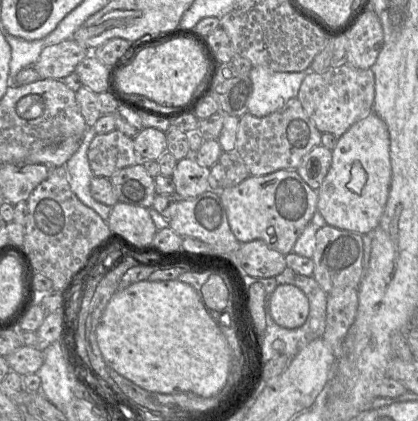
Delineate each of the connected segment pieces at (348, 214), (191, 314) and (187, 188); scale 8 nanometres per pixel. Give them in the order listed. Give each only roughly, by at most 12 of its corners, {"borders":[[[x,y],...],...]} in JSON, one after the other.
{"borders":[[[372,111],[338,138],[317,190],[329,226],[367,234],[390,182]],[[179,280],[117,290],[106,364],[162,394],[216,395],[230,348]],[[193,155],[179,160],[171,176],[184,199],[209,190],[210,168]]]}

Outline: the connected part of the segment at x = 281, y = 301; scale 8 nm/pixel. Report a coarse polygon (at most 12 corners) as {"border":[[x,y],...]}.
{"border":[[278,285],[268,312],[280,327],[307,320],[307,296],[296,286]]}

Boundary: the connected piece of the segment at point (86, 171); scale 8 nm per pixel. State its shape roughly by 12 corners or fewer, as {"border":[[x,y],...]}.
{"border":[[88,127],[65,167],[72,192],[107,221],[111,207],[90,194],[94,175],[87,152],[95,136]]}

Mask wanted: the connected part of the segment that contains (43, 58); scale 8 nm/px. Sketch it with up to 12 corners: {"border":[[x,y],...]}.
{"border":[[74,39],[44,48],[33,67],[63,79],[90,53]]}

